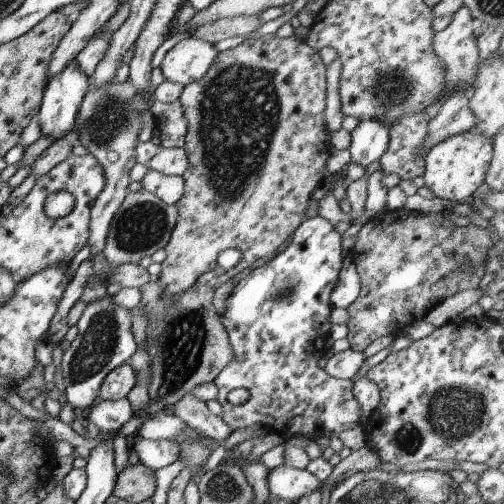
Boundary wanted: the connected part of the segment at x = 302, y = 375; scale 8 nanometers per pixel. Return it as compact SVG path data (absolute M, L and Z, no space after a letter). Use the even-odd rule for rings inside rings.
M315 215L305 221L303 221L293 232L291 241L281 252L277 253L273 258L264 262L260 266L253 268L248 274L241 278L235 286L232 287L231 294L227 297L225 310L220 315L220 321L228 336L229 344L231 345L232 358L231 362L227 366L221 369L221 372L213 378L213 386L217 389L215 399L221 406L221 419L234 431L236 428L245 428L254 424L263 427L267 433L273 432L281 437L285 442L293 436L303 436L310 441L316 441L321 436L336 435L344 430L349 430L353 426L359 423L359 417L361 416L361 410L359 410L359 404L352 395L352 379L336 379L329 376L324 369L317 366L319 358L323 357L325 349L325 340L328 338L329 328L331 323L329 322L329 314L332 306L330 304L329 295L337 284L339 270L341 268L341 236L335 232L333 224L327 222L325 218ZM233 388L245 388L249 392L248 400L241 406L231 405L225 399L227 392L233 390Z

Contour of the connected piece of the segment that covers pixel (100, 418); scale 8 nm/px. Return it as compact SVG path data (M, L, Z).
M126 398L114 401L101 401L91 407L86 422L93 422L99 434L115 434L124 422L132 416L129 402Z

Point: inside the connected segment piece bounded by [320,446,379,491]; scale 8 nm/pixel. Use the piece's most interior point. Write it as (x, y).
(364, 459)

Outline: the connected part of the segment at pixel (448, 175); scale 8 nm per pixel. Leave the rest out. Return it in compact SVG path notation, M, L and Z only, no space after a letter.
M472 129L437 142L435 146L431 146L427 150L427 154L424 156L422 174L424 185L437 198L455 202L465 200L483 183L493 152L491 142L493 142L493 137L485 138Z

